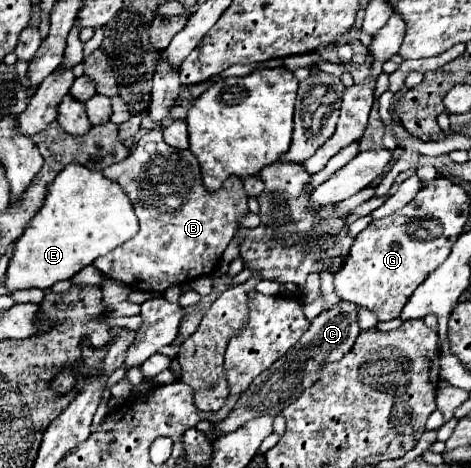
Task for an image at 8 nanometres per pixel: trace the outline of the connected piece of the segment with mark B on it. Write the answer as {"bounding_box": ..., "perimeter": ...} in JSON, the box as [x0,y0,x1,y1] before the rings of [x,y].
{"bounding_box":[93,65,247,293],"perimeter":[[[157,65],[155,77],[153,77],[153,91],[151,91],[151,107],[149,107],[149,117],[155,123],[153,129],[149,129],[137,143],[135,151],[121,163],[111,165],[109,169],[105,169],[103,173],[111,179],[117,181],[123,191],[129,195],[135,215],[139,219],[139,233],[125,241],[123,245],[119,245],[117,249],[113,249],[111,253],[107,253],[105,257],[99,257],[97,261],[93,261],[93,265],[109,279],[117,279],[125,285],[129,285],[131,289],[137,291],[153,291],[153,293],[163,293],[167,287],[175,285],[175,283],[189,283],[195,277],[203,277],[203,275],[211,275],[219,261],[221,255],[225,251],[225,247],[231,243],[235,231],[239,229],[237,219],[239,215],[247,213],[247,193],[241,185],[241,179],[231,175],[217,191],[207,191],[203,181],[201,181],[201,173],[199,173],[199,163],[193,157],[191,151],[181,151],[181,149],[173,149],[171,145],[167,145],[163,141],[163,119],[169,115],[175,99],[181,93],[181,81],[179,81],[179,73],[173,73],[173,69],[169,69],[169,65]]]}

